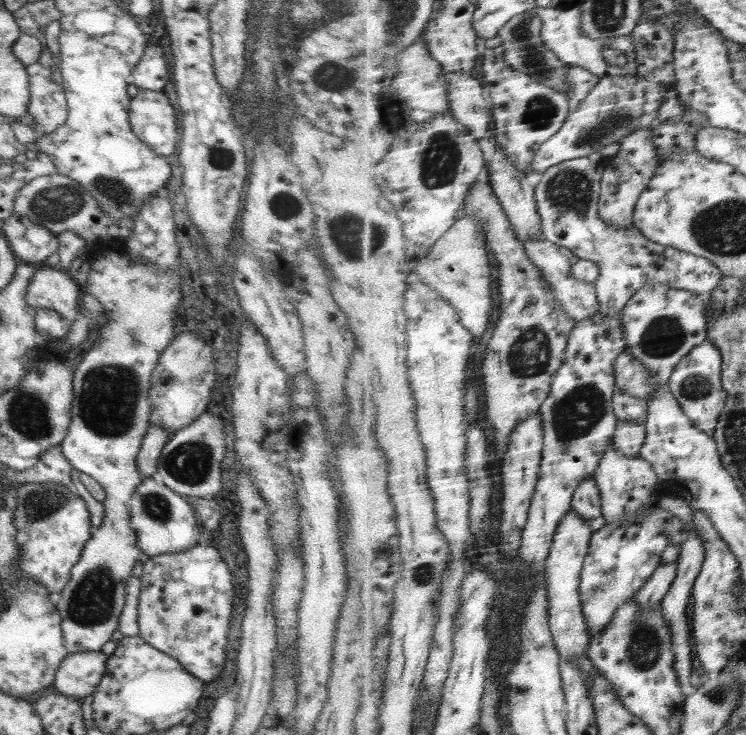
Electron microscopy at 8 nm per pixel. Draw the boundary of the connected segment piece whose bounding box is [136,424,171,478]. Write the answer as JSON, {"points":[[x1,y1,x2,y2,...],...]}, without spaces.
{"points":[[150,424,147,433,144,435,141,448,139,449,136,465,138,471,144,477,152,477,156,472,156,466,160,453,164,445,170,440,171,436,167,430,164,430,157,424]]}

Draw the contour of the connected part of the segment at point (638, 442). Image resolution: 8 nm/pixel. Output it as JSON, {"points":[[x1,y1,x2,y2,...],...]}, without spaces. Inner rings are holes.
{"points":[[620,421,614,438,616,450,626,458,640,458,647,443,647,425,636,421]]}

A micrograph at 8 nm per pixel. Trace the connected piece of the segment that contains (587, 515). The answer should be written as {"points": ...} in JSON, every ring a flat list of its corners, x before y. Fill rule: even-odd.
{"points":[[591,475,588,480,584,480,584,484,576,492,573,508,580,518,584,518,586,524,592,526,594,534,609,524,604,516,602,492,600,490,598,482,596,482,596,476]]}

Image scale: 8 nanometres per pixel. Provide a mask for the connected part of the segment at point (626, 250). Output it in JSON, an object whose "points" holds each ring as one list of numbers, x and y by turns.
{"points":[[575,158,549,168,537,185,537,203,546,238,573,250,580,259,601,265,601,277,595,282,601,306,598,313,621,314,629,300,648,285,669,284,709,297,725,279,718,265,704,256,656,242,635,224,614,226,600,216,603,178,607,172,605,163,596,158]]}

